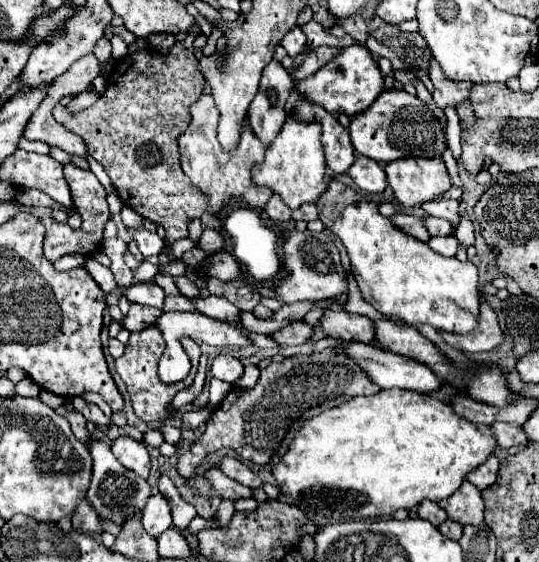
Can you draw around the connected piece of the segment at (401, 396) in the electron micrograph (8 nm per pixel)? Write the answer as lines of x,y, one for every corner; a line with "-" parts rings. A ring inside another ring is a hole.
391,388
391,390
381,390
373,396
355,396
335,408
323,410
319,416
307,420
303,424
301,430
295,432
293,442
289,444
289,450
285,452
285,456
273,466
273,478
277,482
277,488
281,490
281,498
287,502
295,502
295,506
299,510
303,510
309,518
313,518
319,526
321,524
329,524
329,522
345,522
345,520
365,520
365,518
387,518
391,516
391,512
395,510
409,510
417,504
421,504
423,500
433,500
439,502
443,498
449,498
463,482
463,478
475,470
481,462
485,462
485,458
495,450
495,442
493,442
493,434
489,430
489,426
485,424
473,424
461,416
457,416
451,406
447,402
435,400
427,394
419,394
419,392
411,392
411,390
401,390
401,388

